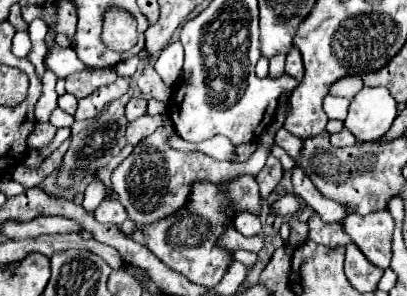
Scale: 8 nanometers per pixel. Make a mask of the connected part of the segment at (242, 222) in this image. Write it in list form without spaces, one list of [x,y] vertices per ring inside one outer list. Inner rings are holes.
[[[242,212],[233,221],[233,227],[244,236],[254,236],[262,233],[262,225],[258,217],[248,212]]]

